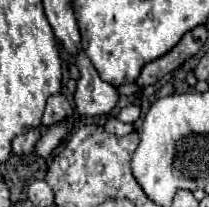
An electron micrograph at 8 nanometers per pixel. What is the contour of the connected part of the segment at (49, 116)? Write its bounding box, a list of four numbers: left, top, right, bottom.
[42,94,74,126]

